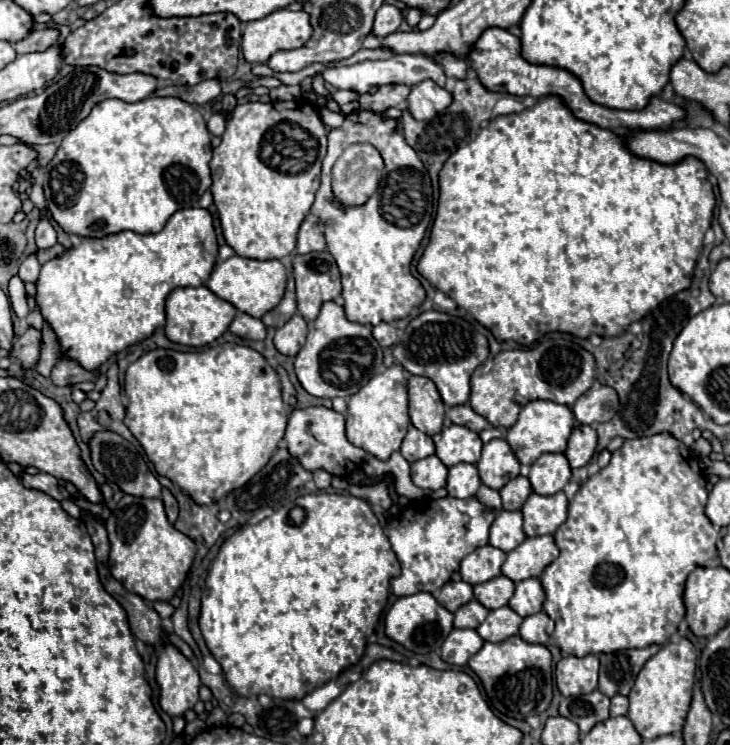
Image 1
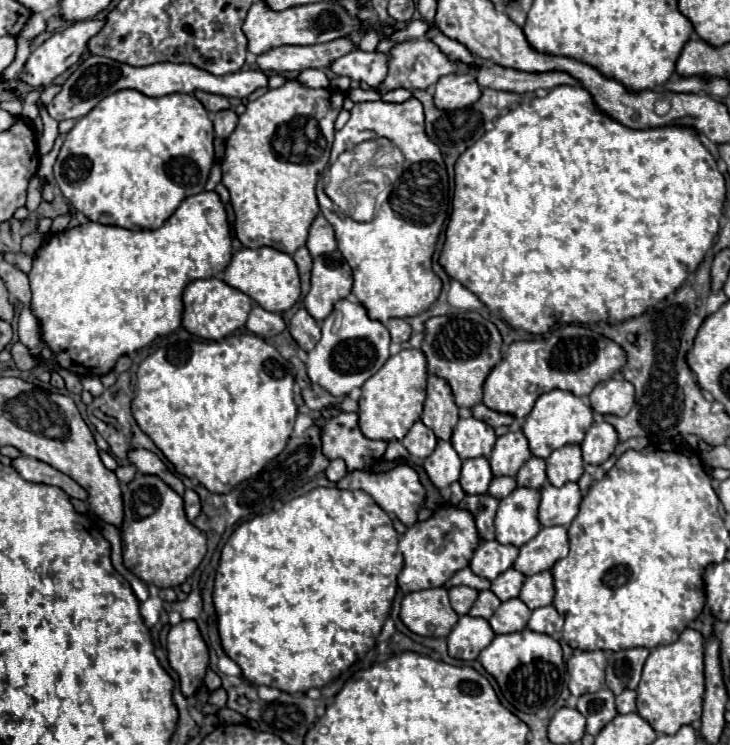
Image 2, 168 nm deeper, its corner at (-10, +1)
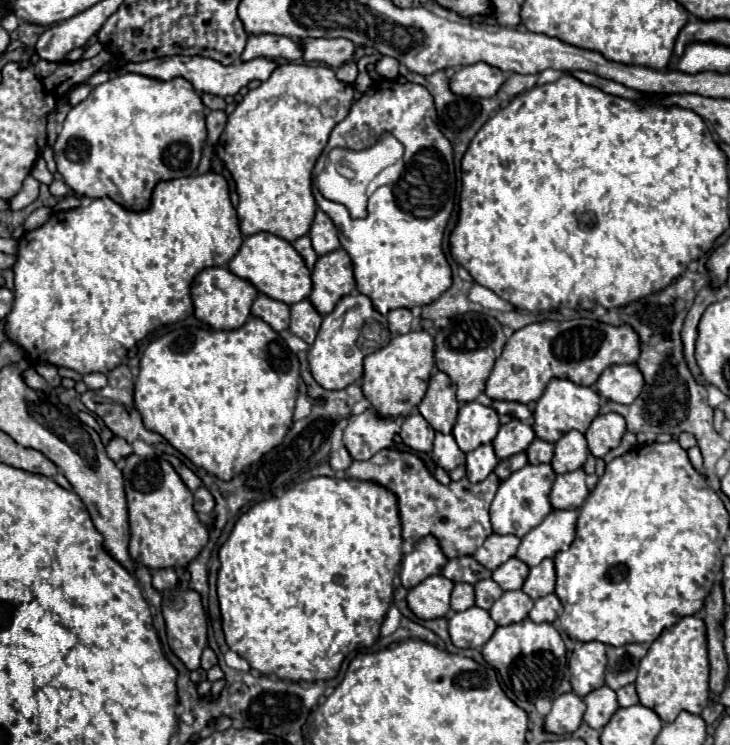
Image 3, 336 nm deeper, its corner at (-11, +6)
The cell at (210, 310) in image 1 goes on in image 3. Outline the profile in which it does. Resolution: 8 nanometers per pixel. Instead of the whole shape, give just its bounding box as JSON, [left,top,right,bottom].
[190,268,258,330]

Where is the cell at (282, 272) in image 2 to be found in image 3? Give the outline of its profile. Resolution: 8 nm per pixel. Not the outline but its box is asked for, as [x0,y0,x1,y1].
[228,232,312,306]

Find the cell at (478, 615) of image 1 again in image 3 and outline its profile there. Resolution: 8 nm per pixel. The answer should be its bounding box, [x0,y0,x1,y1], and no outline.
[474,578,504,610]

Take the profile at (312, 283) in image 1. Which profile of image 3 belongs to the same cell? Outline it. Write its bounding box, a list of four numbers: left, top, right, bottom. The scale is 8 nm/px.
[310,248,356,316]

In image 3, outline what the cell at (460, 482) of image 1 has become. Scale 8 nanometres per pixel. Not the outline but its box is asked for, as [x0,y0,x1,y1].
[466,444,498,484]

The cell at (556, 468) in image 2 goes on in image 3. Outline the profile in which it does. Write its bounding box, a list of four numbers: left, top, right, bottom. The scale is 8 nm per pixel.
[552,430,588,474]

